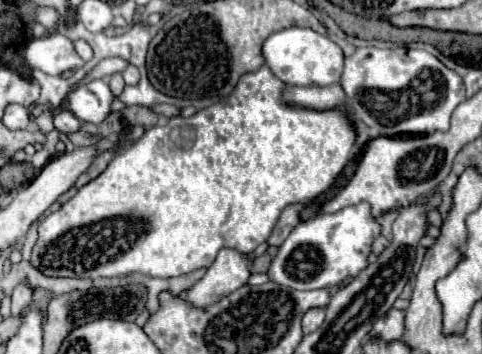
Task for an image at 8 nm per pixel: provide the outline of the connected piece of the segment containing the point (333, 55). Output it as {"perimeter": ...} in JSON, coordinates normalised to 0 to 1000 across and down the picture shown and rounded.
{"perimeter":[[[593,79],[568,90],[544,130],[552,181],[593,237],[697,237],[714,192],[714,147],[680,102],[647,79]]]}

